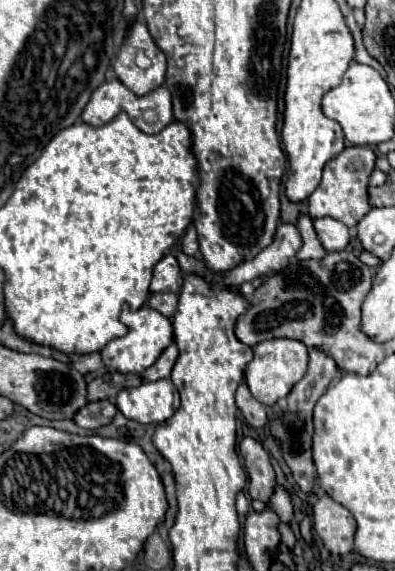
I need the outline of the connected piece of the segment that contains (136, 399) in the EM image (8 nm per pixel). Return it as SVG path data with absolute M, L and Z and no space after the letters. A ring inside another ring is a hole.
M169 378L157 382L143 382L137 388L121 390L117 396L117 408L129 420L141 424L159 424L173 416L175 386Z

